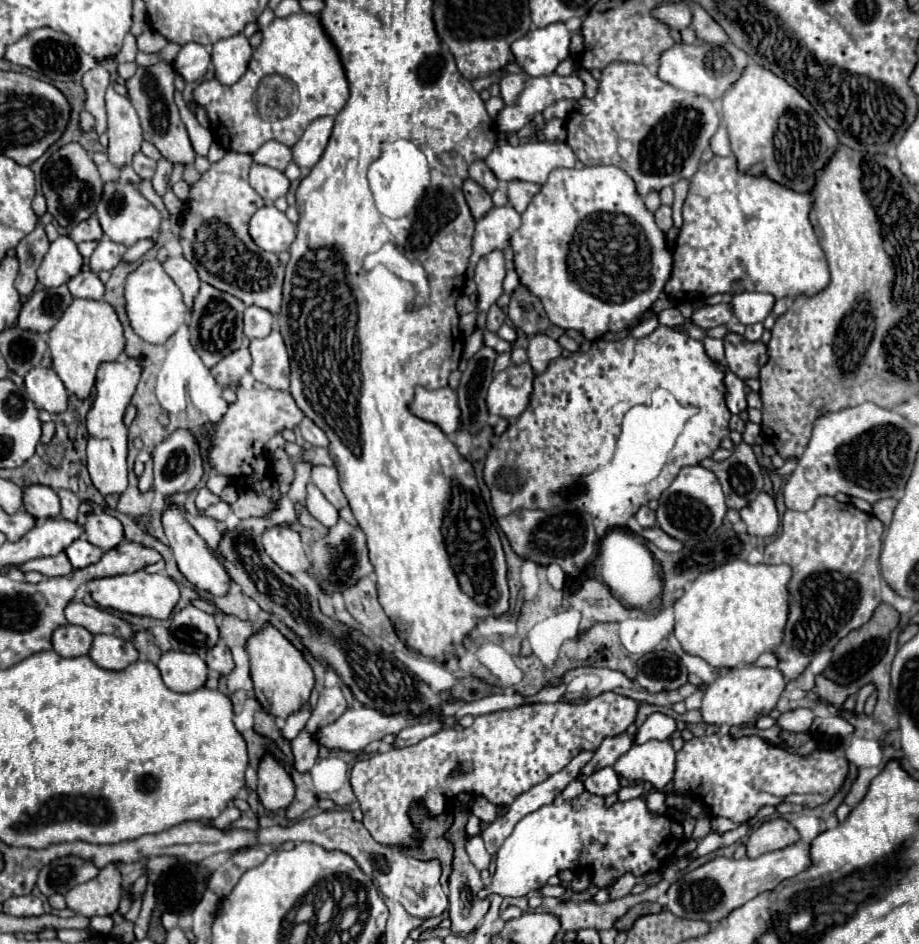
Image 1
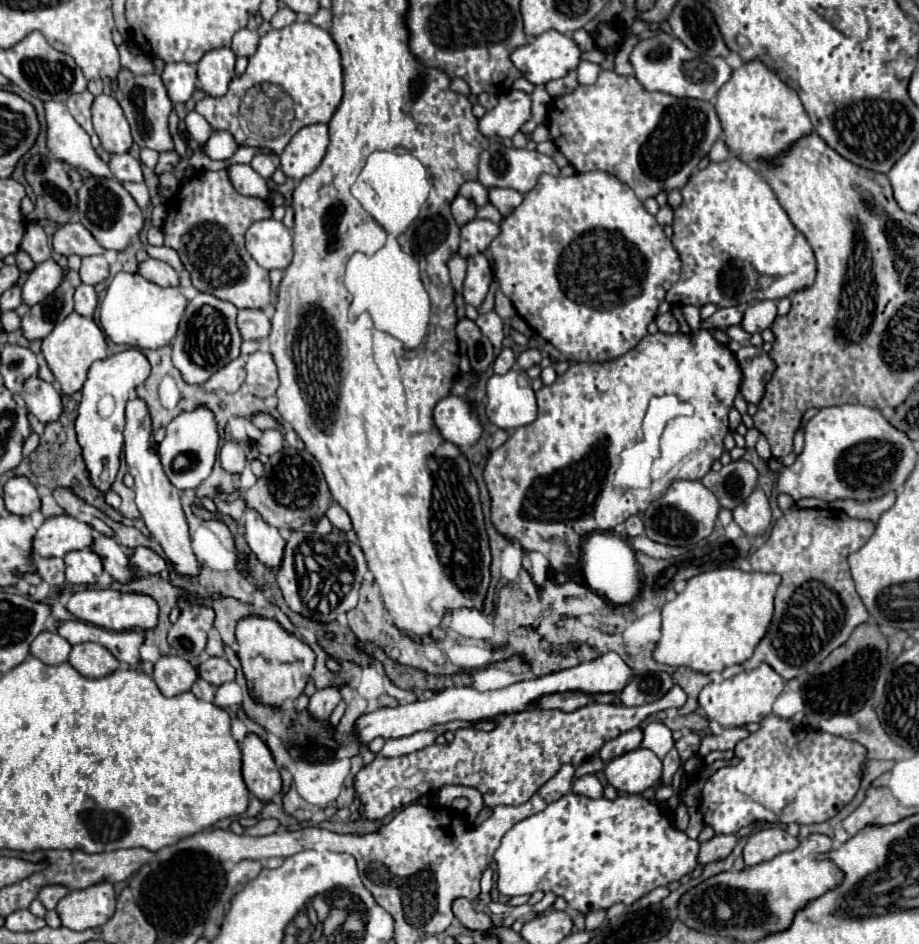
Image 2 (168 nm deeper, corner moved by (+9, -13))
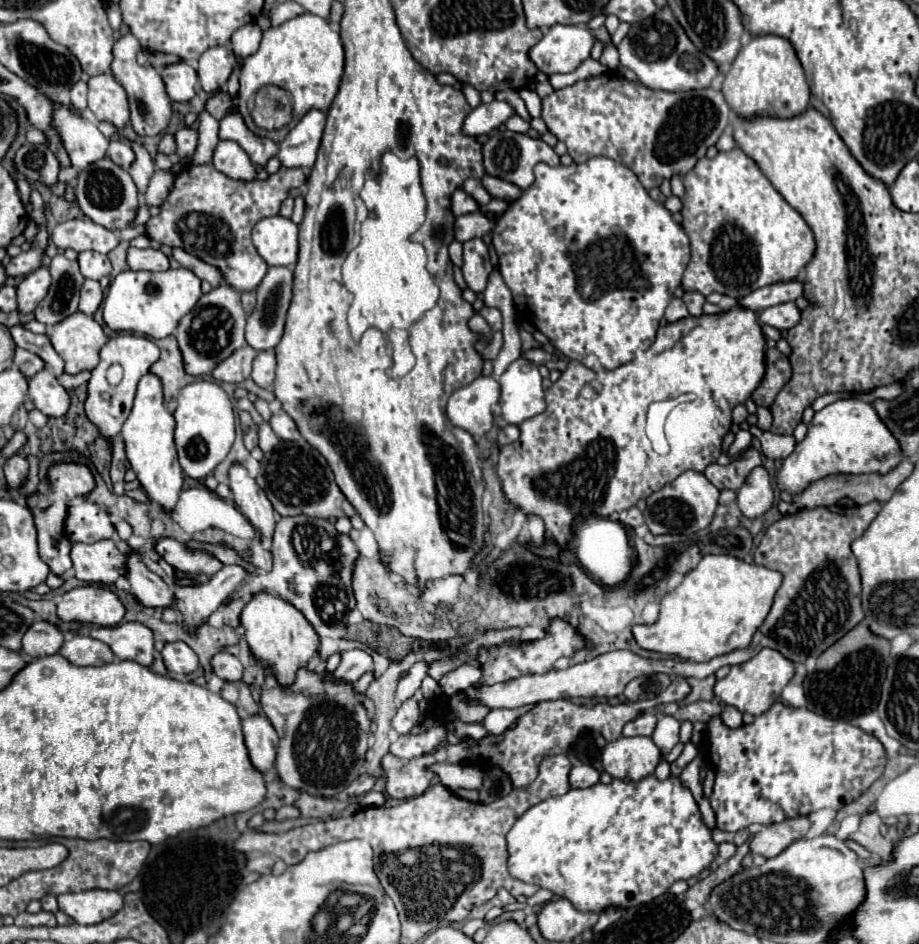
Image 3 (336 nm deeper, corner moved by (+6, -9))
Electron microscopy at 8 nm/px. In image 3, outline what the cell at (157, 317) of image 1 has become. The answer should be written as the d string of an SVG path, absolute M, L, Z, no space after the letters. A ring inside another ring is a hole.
M167 269L161 273L151 271L123 271L109 285L107 297L103 301L103 319L111 331L129 331L145 335L151 339L169 337L181 317L193 309L201 297L201 279L195 277L189 269Z

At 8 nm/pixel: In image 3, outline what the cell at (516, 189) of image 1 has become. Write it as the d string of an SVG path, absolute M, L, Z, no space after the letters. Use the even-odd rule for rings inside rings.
M485 175L485 177L481 179L481 183L483 183L485 189L491 193L491 197L503 199L503 201L507 201L507 203L513 203L513 201L521 195L521 189L519 189L517 185L513 185L513 183L509 183L509 181L503 181L503 179L499 179L499 177L489 177L489 175Z

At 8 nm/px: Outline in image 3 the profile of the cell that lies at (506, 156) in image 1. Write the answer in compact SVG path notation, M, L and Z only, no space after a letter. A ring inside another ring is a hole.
M499 127L497 131L491 133L489 141L483 145L483 165L485 173L505 179L509 183L515 183L519 189L527 189L533 183L533 167L537 163L547 163L551 167L559 165L559 155L541 139L531 139L529 135L513 133L505 127Z

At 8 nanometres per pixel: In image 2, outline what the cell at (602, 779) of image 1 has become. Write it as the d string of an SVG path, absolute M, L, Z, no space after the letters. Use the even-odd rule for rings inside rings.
M582 775L582 777L578 777L574 781L574 785L572 785L572 791L578 793L578 795L586 795L590 799L602 797L602 785L596 779L596 775Z

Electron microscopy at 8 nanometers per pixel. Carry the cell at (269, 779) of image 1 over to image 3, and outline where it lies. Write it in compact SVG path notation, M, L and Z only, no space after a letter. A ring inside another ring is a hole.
M257 713L243 721L243 733L253 767L265 775L275 767L277 755L277 733L273 725L269 723L267 717Z

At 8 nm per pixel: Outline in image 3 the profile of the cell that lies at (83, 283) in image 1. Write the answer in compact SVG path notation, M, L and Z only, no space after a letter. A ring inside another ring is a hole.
M85 279L83 287L81 287L81 301L79 301L79 311L85 315L93 315L99 307L99 303L103 301L103 289L99 285L99 281L93 279Z

